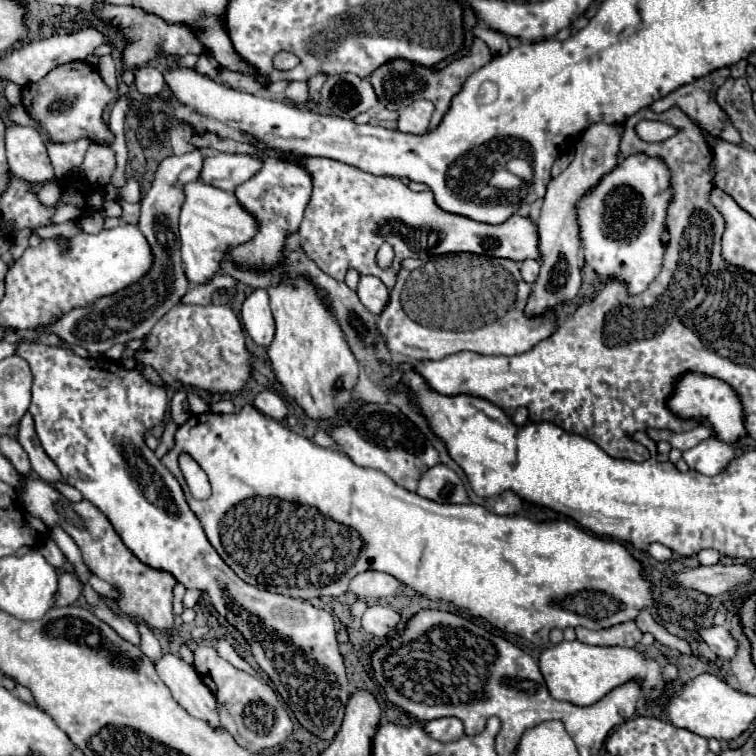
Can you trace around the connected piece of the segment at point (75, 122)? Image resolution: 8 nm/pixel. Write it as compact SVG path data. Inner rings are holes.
M83 61L59 65L47 73L39 83L31 83L23 89L23 105L33 119L39 119L47 127L47 135L59 141L75 141L89 137L95 143L109 143L111 131L101 121L103 107L115 99L115 93L103 83L99 71Z

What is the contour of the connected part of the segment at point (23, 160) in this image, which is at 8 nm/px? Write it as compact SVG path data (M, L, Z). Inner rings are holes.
M17 123L7 125L5 149L9 171L13 175L19 175L21 179L31 181L35 185L53 179L53 167L45 151L43 137L35 129Z

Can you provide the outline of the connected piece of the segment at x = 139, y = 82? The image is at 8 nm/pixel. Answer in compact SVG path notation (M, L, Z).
M149 65L135 69L135 87L141 95L153 97L163 89L163 85L165 85L165 81L163 81L163 75L159 69L149 67Z

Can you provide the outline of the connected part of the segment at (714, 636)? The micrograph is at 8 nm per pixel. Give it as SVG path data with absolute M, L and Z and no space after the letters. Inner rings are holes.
M703 627L699 635L719 659L731 661L737 655L737 641L725 627Z

